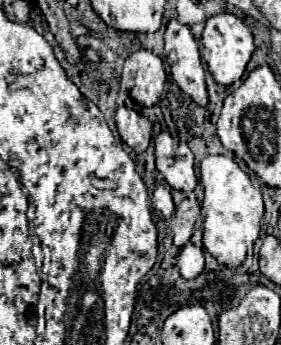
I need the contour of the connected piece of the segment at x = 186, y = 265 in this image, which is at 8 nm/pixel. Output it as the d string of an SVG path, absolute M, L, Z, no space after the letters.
M192 242L184 244L180 248L178 266L180 266L180 274L184 278L196 278L204 270L204 252L202 252L202 248L194 246Z

